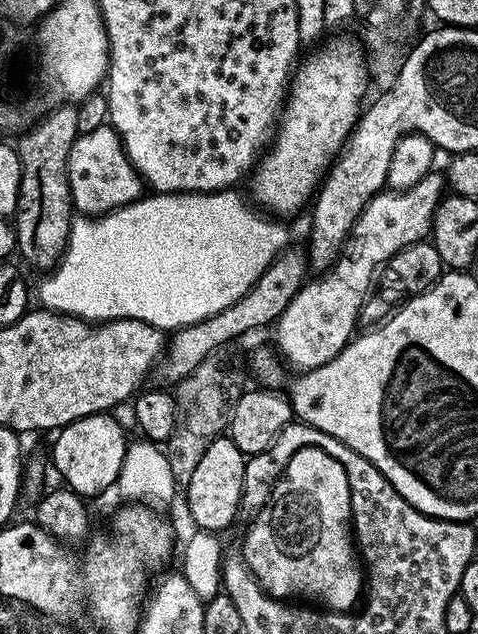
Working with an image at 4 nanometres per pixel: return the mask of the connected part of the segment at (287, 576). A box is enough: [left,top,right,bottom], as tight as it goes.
[241,454,365,612]

